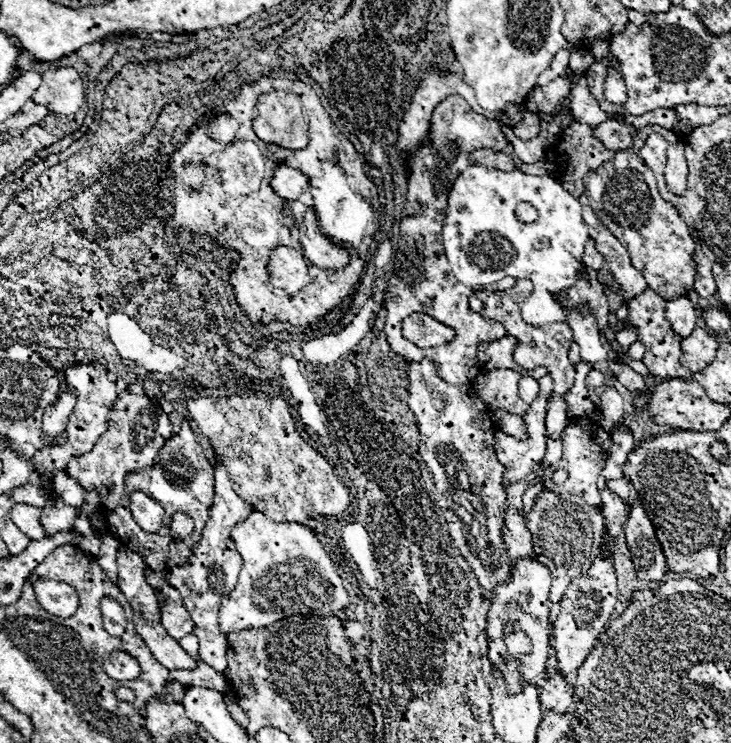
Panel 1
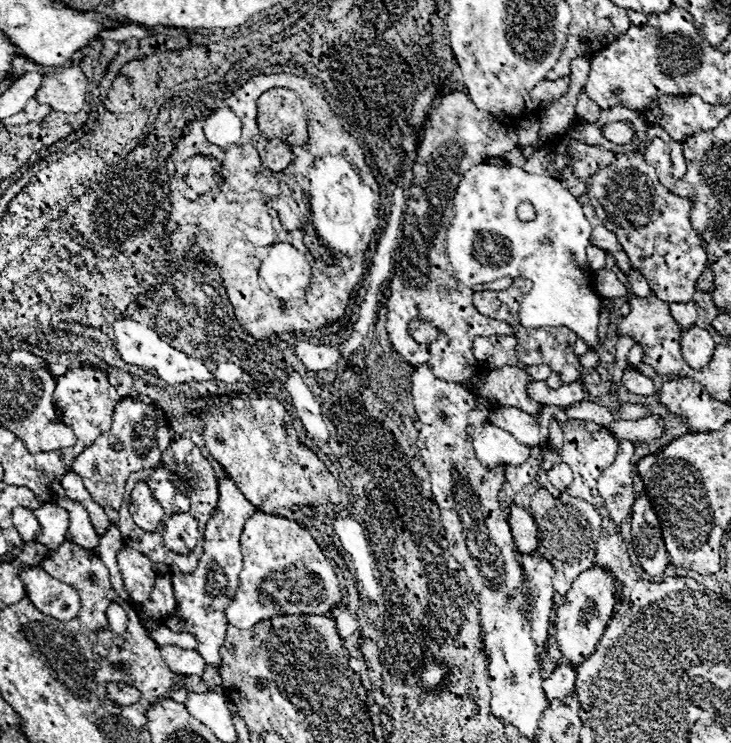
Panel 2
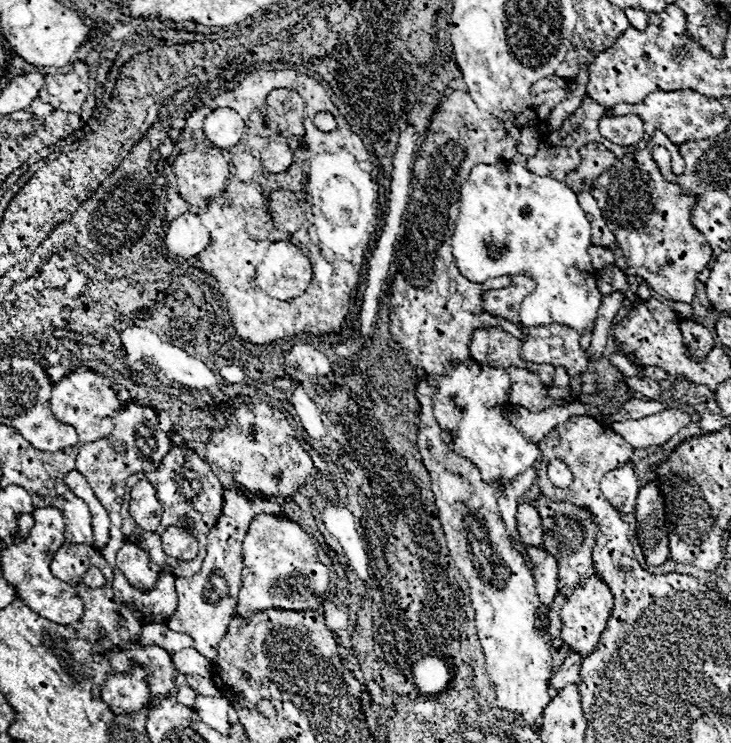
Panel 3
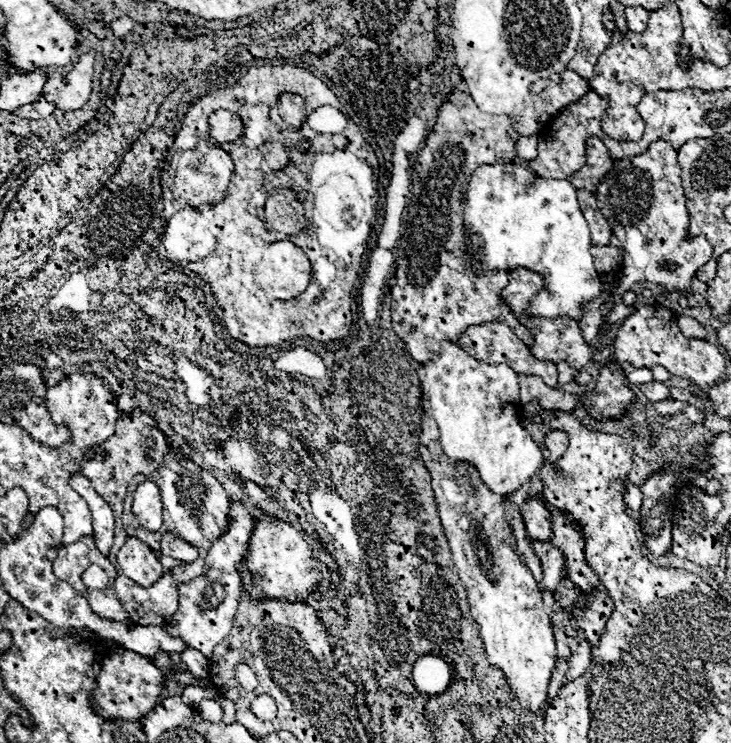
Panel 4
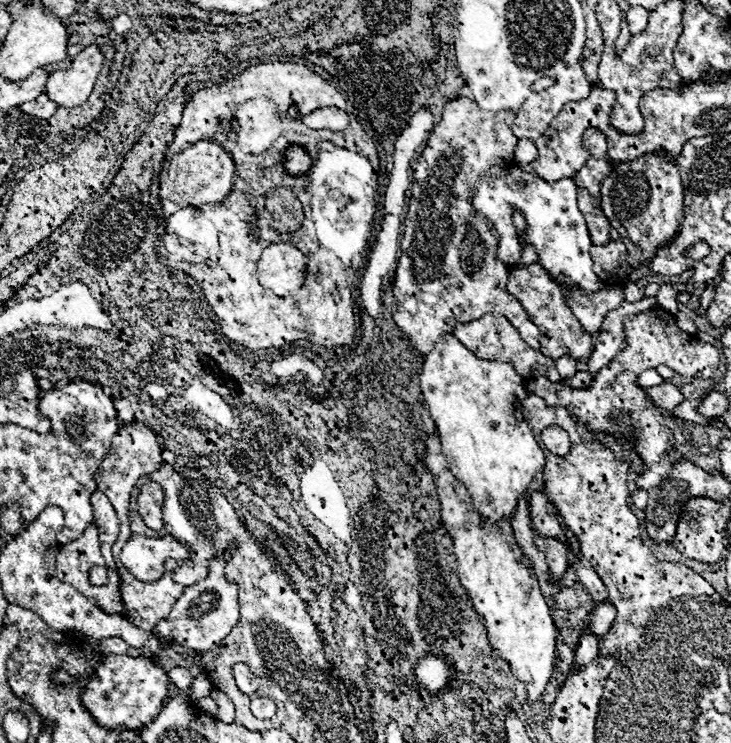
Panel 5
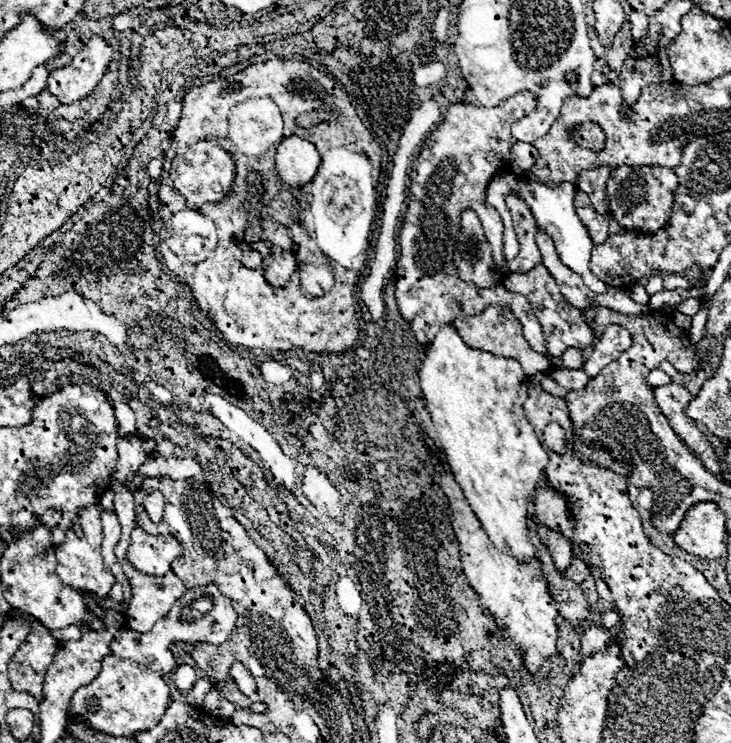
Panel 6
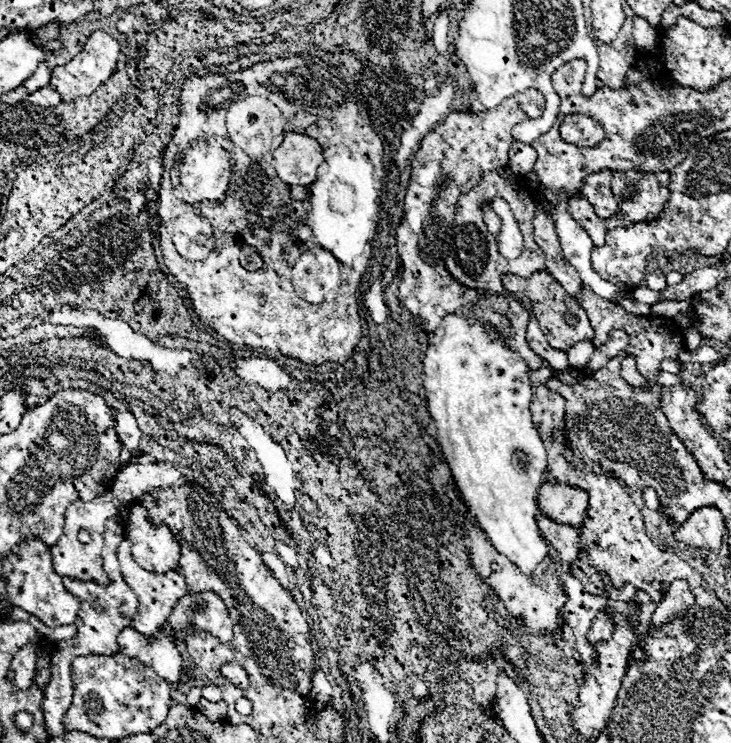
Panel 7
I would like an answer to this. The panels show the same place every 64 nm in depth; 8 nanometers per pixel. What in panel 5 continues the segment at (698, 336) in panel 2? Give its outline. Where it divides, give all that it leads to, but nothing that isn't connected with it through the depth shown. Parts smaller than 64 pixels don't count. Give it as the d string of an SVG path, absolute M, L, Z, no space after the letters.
M676 312L674 318L676 318L676 326L678 326L682 332L688 332L688 334L696 334L696 332L698 332L694 320L692 320L690 316L686 316L684 312Z

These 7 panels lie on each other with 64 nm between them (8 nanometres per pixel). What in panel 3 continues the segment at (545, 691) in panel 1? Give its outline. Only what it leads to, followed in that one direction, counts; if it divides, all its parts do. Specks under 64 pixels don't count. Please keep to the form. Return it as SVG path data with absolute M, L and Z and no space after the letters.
M570 654L564 660L564 664L560 666L560 670L556 674L552 674L548 686L554 688L556 692L562 692L564 686L578 682L578 678L580 678L580 674L578 674L580 672L580 664L582 664L582 656L580 654Z

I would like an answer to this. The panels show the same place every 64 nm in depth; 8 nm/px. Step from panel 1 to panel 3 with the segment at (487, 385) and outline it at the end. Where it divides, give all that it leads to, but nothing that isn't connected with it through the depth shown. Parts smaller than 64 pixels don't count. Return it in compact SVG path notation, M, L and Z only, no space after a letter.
M506 368L510 374L510 404L512 406L522 406L530 412L540 412L552 404L566 404L564 400L550 400L546 396L544 384L540 378L528 370L520 368Z

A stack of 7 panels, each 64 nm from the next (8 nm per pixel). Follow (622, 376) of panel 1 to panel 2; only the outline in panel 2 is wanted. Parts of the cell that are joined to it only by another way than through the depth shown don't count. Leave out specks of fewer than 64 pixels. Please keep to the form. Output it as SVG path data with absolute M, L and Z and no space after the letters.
M626 368L624 370L624 378L622 384L632 392L632 394L644 394L644 396L652 396L656 394L656 388L652 384L652 380L640 372L636 372L634 368Z

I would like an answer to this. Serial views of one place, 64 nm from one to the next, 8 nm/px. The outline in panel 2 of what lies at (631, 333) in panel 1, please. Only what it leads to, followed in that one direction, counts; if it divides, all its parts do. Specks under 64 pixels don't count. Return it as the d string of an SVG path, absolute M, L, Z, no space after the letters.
M618 336L618 342L616 342L616 362L614 362L614 368L612 368L612 378L614 382L620 382L622 378L622 372L624 372L624 366L628 366L626 362L626 356L630 352L630 348L634 346L634 338L632 336Z

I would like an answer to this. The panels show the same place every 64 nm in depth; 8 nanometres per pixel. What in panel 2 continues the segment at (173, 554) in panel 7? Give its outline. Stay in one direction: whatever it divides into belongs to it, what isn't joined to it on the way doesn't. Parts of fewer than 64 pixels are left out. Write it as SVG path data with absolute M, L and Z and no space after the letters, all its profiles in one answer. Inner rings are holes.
M176 514L165 524L163 532L166 548L175 553L189 554L196 546L198 528L196 520L190 514ZM124 546L118 552L118 568L132 602L142 604L144 600L148 600L154 588L154 580L158 576L154 564L144 554Z

